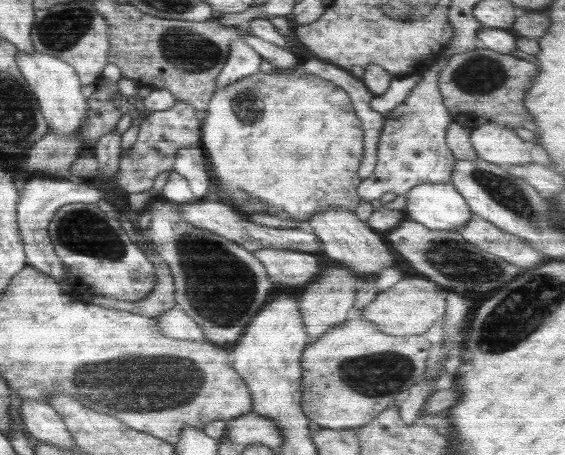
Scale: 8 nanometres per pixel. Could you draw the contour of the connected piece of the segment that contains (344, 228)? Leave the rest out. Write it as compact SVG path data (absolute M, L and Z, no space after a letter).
M323 207L319 214L315 214L305 227L324 243L324 254L331 260L355 270L357 278L373 277L385 268L395 266L395 258L385 246L383 238L361 222L354 211L341 207Z

